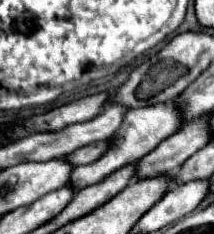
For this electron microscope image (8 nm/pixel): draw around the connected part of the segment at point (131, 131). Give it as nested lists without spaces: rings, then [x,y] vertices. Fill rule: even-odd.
[[[175,101],[127,111],[119,131],[115,135],[111,135],[111,147],[107,147],[107,153],[103,153],[101,159],[97,159],[91,165],[75,167],[69,175],[69,185],[75,191],[81,191],[83,187],[87,187],[91,183],[99,183],[99,179],[105,179],[107,175],[111,175],[111,171],[117,171],[119,167],[125,167],[127,163],[135,163],[143,155],[151,153],[163,139],[167,139],[175,131],[179,131],[179,111],[175,107]]]

